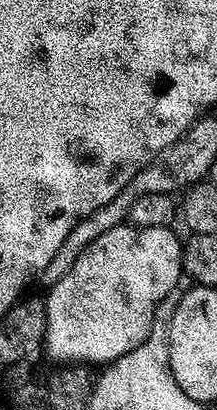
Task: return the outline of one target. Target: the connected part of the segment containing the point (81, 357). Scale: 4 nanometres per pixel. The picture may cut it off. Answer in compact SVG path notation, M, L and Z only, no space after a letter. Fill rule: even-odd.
M125 223L106 231L106 235L98 235L98 239L94 239L94 243L90 243L86 247L86 251L82 251L82 255L78 255L78 259L74 259L74 267L70 267L70 271L66 271L66 275L62 275L62 279L58 279L58 283L54 283L47 290L48 297L46 296L44 304L46 307L46 331L44 332L43 348L48 349L49 355L54 360L64 361L60 363L83 363L85 366L100 365L99 367L107 367L122 355L134 351L134 347L138 347L148 338L152 330L152 324L156 321L158 303L162 303L162 299L166 299L166 295L177 288L176 284L180 281L180 273L182 277L182 241L179 241L171 233L172 231L171 228L163 225Z

